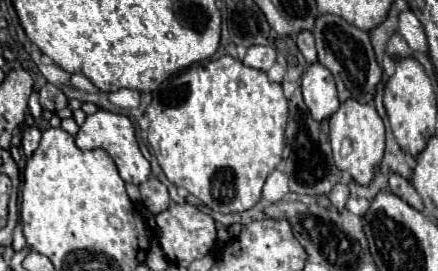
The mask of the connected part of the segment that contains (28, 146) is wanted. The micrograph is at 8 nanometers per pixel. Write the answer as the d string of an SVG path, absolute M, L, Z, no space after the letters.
M23 127L21 129L21 139L23 139L23 153L29 159L35 149L39 147L39 139L41 139L41 131L35 127Z

